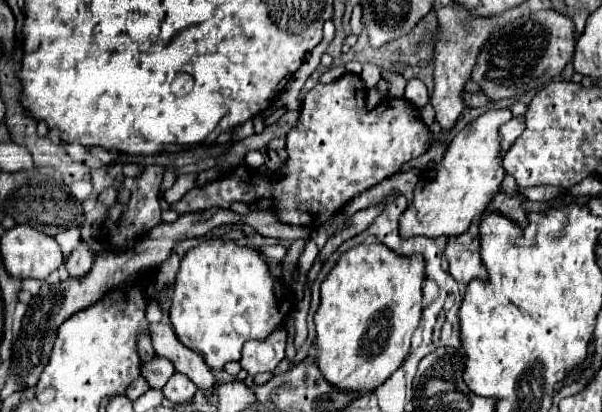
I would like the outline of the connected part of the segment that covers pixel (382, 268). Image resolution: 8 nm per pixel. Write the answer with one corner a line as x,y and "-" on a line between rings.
382,242
356,244
344,252
336,266
322,282
322,302
314,316
316,322
316,364
324,378
342,390
374,390
378,388
408,356
410,338
422,316
422,282
426,280
424,256
400,256

